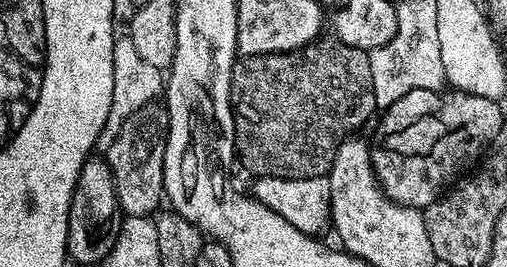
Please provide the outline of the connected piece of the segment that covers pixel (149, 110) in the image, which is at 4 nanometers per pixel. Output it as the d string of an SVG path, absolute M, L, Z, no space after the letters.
M161 104L144 106L119 128L114 143L103 154L117 185L117 204L122 215L148 218L158 213L165 188L165 136L169 132L169 111Z

